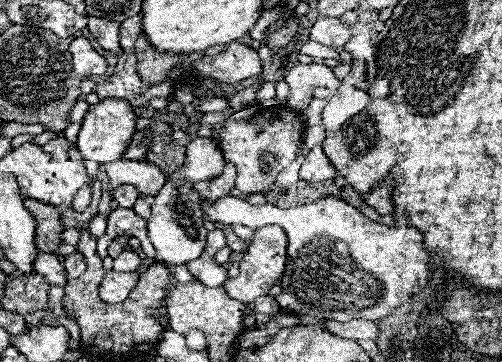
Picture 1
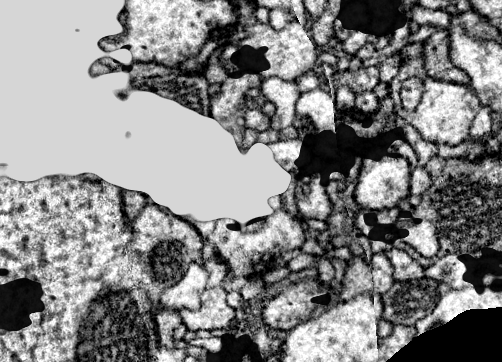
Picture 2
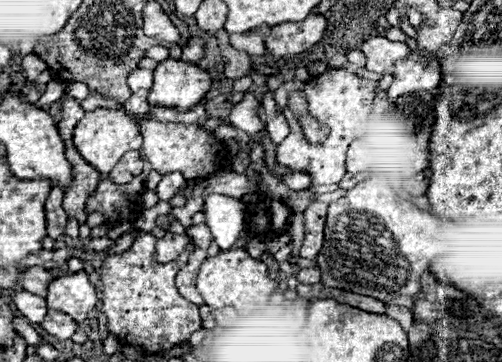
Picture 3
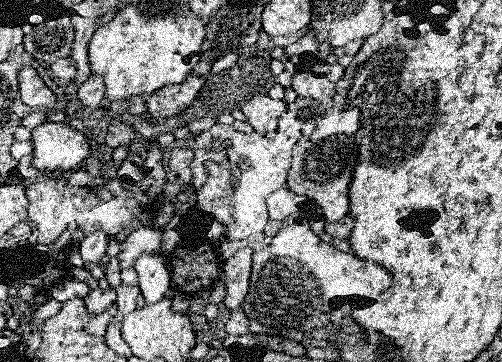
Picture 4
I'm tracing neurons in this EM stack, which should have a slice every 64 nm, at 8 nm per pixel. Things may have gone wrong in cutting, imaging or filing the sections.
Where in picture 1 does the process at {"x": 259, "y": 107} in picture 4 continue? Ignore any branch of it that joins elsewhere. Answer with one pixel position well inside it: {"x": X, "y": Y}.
{"x": 305, "y": 78}

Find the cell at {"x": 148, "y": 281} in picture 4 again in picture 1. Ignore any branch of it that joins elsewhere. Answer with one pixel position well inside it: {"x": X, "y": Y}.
{"x": 176, "y": 229}

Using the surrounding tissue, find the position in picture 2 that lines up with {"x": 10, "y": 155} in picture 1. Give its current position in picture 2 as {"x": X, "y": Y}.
{"x": 468, "y": 127}

